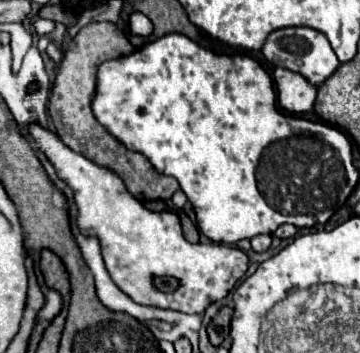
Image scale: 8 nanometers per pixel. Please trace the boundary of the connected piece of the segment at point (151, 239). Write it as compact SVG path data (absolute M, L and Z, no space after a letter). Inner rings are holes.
M34 122L28 124L28 132L24 136L30 136L32 146L52 162L58 178L72 188L78 208L76 224L80 232L100 240L102 258L114 284L134 302L196 314L204 312L212 302L226 298L226 294L246 274L248 256L242 250L222 244L190 244L182 236L182 226L174 212L150 212L144 208L134 196L130 196L124 182L112 170L100 168L82 154L70 150L56 132ZM84 202L106 202L106 214L92 214L92 218L88 216L88 222L84 224ZM154 276L178 278L180 288L174 294L162 294L152 286Z

